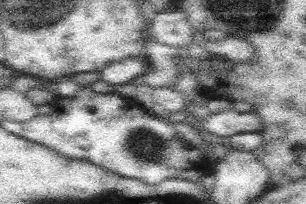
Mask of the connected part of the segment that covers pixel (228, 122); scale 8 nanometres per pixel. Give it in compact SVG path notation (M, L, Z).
M234 105L224 112L212 113L210 117L202 119L202 128L209 134L220 137L230 137L241 132L260 132L262 122L256 112L245 110L243 113L236 110Z

